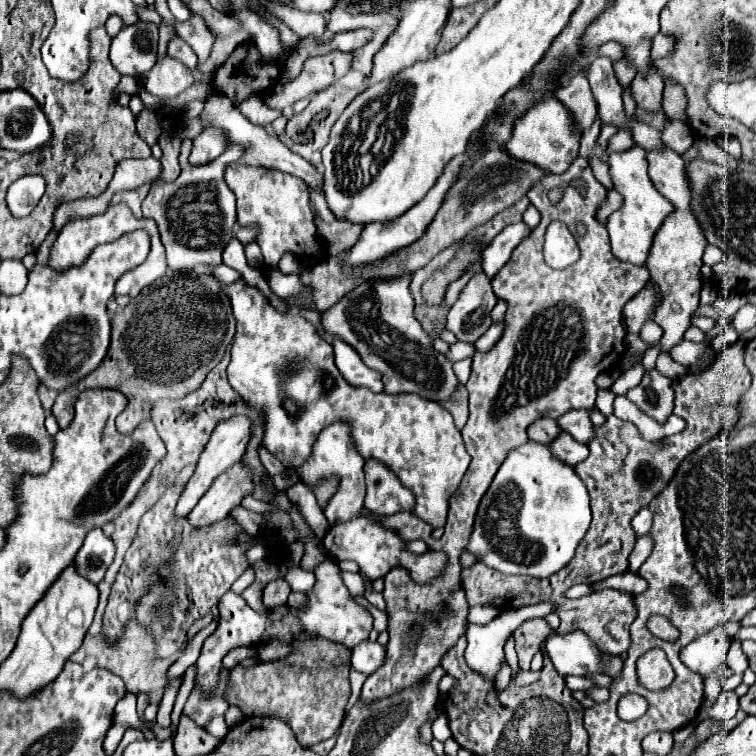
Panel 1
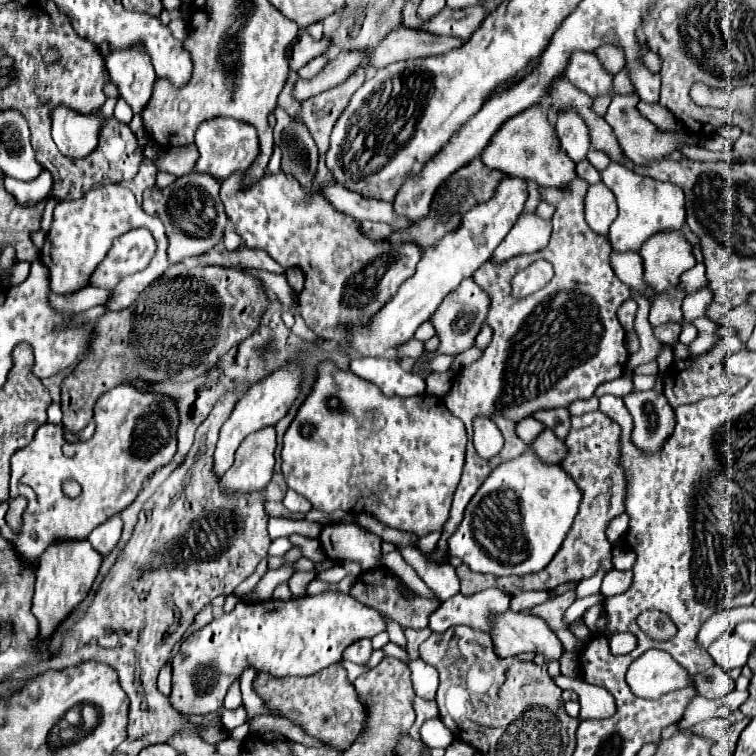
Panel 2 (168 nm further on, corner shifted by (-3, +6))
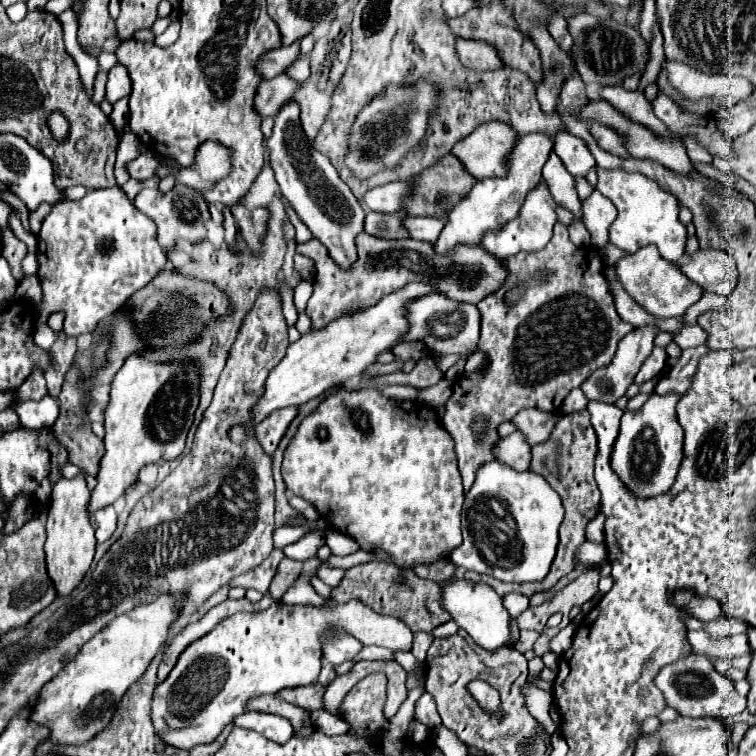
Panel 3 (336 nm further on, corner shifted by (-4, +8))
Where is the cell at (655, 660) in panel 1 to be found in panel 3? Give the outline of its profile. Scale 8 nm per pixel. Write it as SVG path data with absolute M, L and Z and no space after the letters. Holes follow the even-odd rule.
M691 654L685 660L663 666L655 676L655 686L665 694L667 706L681 712L681 716L715 716L731 718L746 708L746 697L735 692L733 680L719 674L713 662L703 654Z

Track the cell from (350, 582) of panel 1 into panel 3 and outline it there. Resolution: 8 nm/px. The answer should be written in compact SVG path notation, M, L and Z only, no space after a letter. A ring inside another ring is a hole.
M395 650L393 652L395 654L395 660L407 670L407 674L411 674L411 672L415 672L417 668L417 662L415 662L415 656L411 654L411 650Z

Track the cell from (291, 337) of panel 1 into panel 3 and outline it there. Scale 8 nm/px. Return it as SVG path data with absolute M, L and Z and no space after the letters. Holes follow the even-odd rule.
M339 388L333 394L327 394L321 404L309 414L305 416L305 420L301 422L301 426L297 428L295 436L291 438L285 456L283 456L283 480L289 492L293 492L295 496L301 496L305 500L309 500L317 512L329 520L337 530L355 536L355 540L359 542L361 550L369 550L373 552L375 548L383 548L387 554L391 554L393 564L401 566L401 568L413 568L419 562L433 562L433 560L441 560L449 554L449 550L457 548L461 544L461 504L463 504L463 486L461 486L461 474L457 468L457 454L455 454L455 440L451 440L451 434L443 428L441 418L437 414L435 408L431 408L429 404L419 404L419 402L399 402L399 400L389 400L385 398L379 390L375 394L375 390L345 390Z

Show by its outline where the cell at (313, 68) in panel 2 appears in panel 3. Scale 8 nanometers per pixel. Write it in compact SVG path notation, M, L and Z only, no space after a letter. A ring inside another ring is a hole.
M301 56L299 60L295 60L295 64L291 64L287 68L287 74L297 80L297 82L303 82L307 80L307 76L311 76L311 68L309 68L309 60L305 56Z

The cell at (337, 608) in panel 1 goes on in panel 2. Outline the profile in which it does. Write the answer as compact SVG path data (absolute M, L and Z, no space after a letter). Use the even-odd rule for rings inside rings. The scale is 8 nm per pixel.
M326 592L320 596L304 596L294 600L264 600L254 604L238 604L232 612L214 618L202 630L190 634L184 642L180 652L172 660L172 692L170 704L174 710L182 714L212 714L218 712L224 704L224 696L228 688L240 680L242 672L252 666L258 674L270 674L274 678L290 678L290 676L312 676L342 658L342 650L356 640L374 638L376 634L386 630L386 618L350 598L348 594Z

